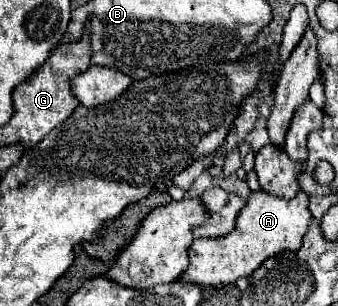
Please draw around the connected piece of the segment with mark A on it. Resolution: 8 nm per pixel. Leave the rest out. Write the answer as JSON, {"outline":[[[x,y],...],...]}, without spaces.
{"outline":[[[263,191],[251,193],[247,205],[237,215],[235,229],[231,233],[223,237],[201,237],[189,245],[189,267],[181,273],[179,281],[201,287],[229,285],[239,277],[251,275],[267,257],[285,249],[299,249],[299,243],[311,221],[307,205],[309,195],[303,191],[291,201],[267,195]]]}

